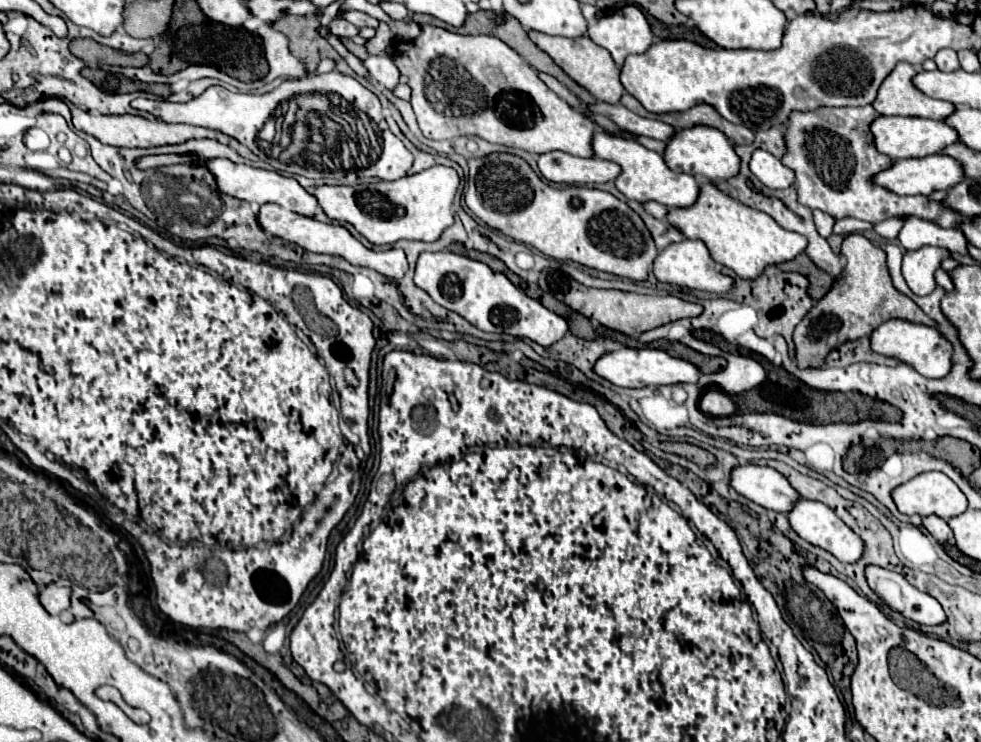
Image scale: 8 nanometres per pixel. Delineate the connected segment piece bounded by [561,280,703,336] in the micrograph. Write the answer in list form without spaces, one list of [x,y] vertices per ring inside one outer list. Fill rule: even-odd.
[[[569,280],[567,292],[561,294],[561,300],[575,312],[629,336],[643,334],[647,330],[653,330],[657,326],[663,326],[681,318],[695,318],[703,314],[703,306],[699,302],[687,302],[677,296],[641,296],[641,294],[631,294],[621,290],[597,290],[597,288],[587,288],[575,280]]]

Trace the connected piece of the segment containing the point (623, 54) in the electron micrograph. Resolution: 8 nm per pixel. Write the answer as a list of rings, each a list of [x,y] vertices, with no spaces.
[[[637,6],[603,16],[595,26],[589,26],[589,38],[607,48],[619,68],[629,54],[643,54],[653,44],[651,26]]]

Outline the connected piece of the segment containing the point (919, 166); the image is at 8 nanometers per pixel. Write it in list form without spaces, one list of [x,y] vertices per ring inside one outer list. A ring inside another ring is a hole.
[[[935,154],[935,156],[925,156],[925,158],[907,158],[907,160],[897,160],[891,168],[879,172],[875,178],[875,184],[895,192],[895,194],[923,194],[929,196],[935,190],[949,190],[955,184],[965,180],[965,170],[959,166],[959,162],[951,156],[945,154]]]

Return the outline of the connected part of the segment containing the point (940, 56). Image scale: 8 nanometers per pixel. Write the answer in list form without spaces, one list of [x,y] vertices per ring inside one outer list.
[[[939,50],[935,54],[935,62],[937,62],[937,68],[941,72],[953,72],[959,68],[959,60],[957,60],[955,50]]]

